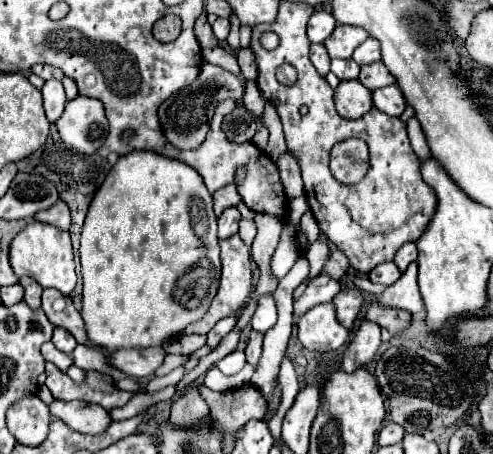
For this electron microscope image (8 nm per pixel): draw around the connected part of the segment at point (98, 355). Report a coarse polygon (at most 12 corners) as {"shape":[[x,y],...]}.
{"shape":[[77,346],[71,356],[81,370],[99,370],[115,380],[127,378],[107,366],[101,348]]}

